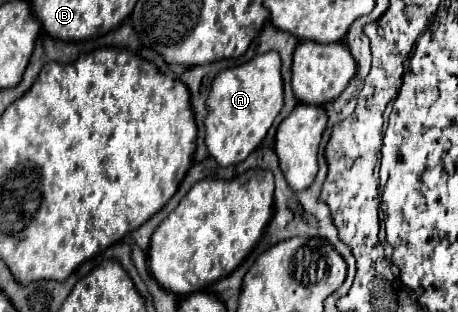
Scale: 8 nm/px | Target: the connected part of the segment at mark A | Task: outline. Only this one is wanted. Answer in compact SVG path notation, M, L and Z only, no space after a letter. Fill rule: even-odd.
M266 52L242 66L222 70L206 100L206 148L220 166L232 166L248 158L248 154L264 140L268 128L282 108L284 88L280 76L278 52Z

